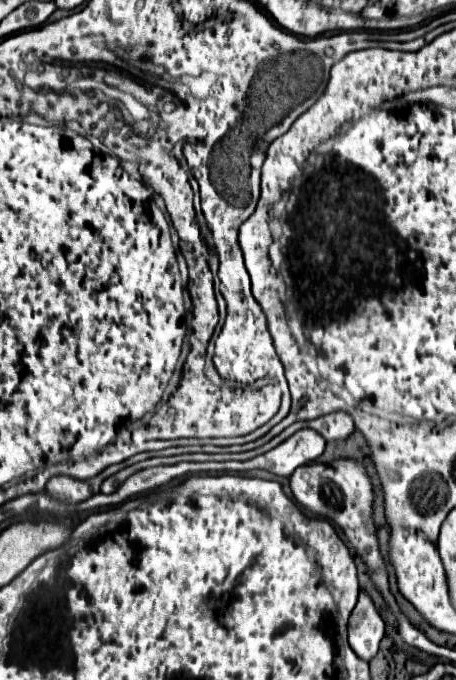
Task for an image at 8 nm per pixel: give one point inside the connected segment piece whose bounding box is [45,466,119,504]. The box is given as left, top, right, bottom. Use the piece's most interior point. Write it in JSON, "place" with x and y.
{"place":[65,488]}

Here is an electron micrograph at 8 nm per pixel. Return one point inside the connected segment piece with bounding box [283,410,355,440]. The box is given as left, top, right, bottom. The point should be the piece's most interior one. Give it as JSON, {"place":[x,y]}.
{"place":[337,425]}

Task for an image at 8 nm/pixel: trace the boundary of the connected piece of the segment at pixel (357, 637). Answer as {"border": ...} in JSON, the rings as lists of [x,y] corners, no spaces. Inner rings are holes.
{"border":[[[359,592],[357,606],[351,612],[349,618],[349,644],[355,650],[355,654],[363,660],[371,660],[377,650],[379,642],[383,638],[385,624],[381,620],[379,610],[375,608],[371,596],[367,592]]]}

